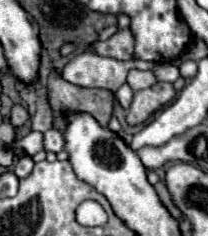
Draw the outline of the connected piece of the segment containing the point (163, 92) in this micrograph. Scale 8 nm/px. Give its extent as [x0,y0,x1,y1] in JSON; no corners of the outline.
[127,82,175,126]

